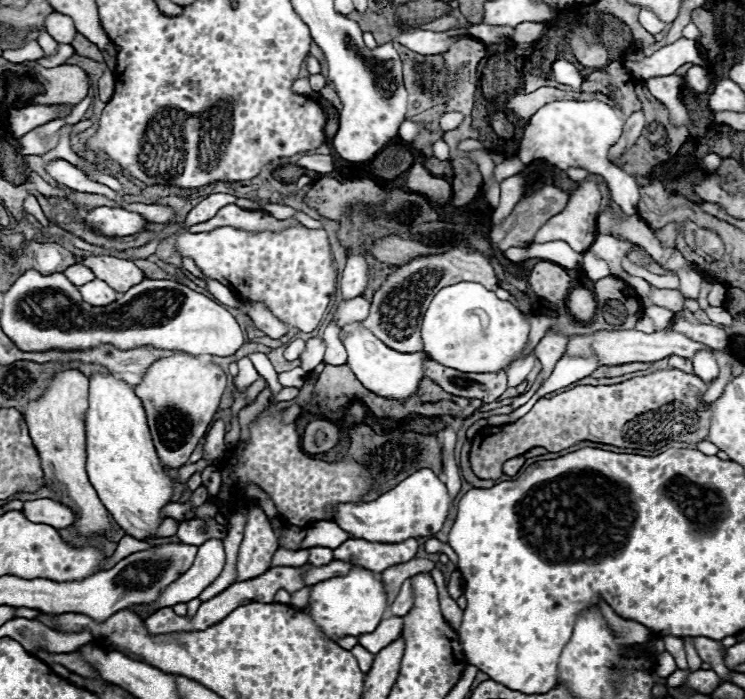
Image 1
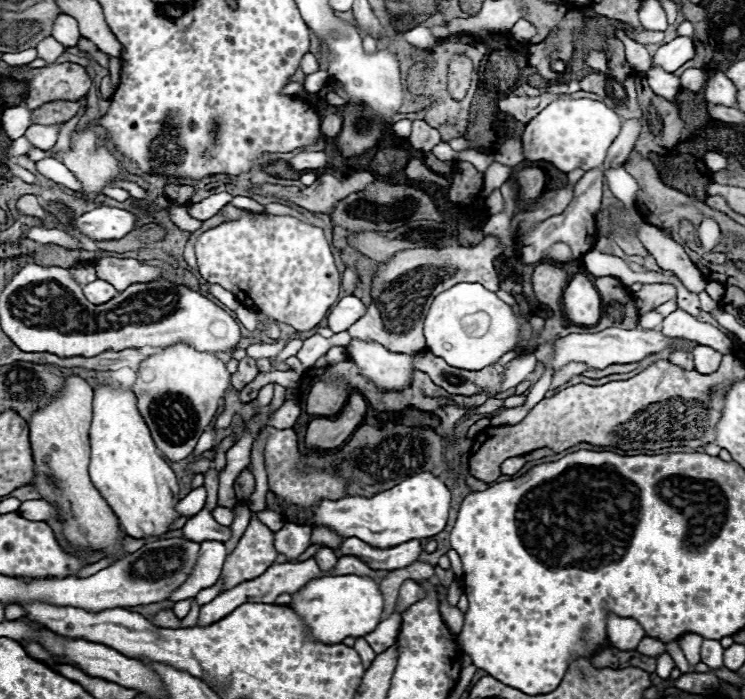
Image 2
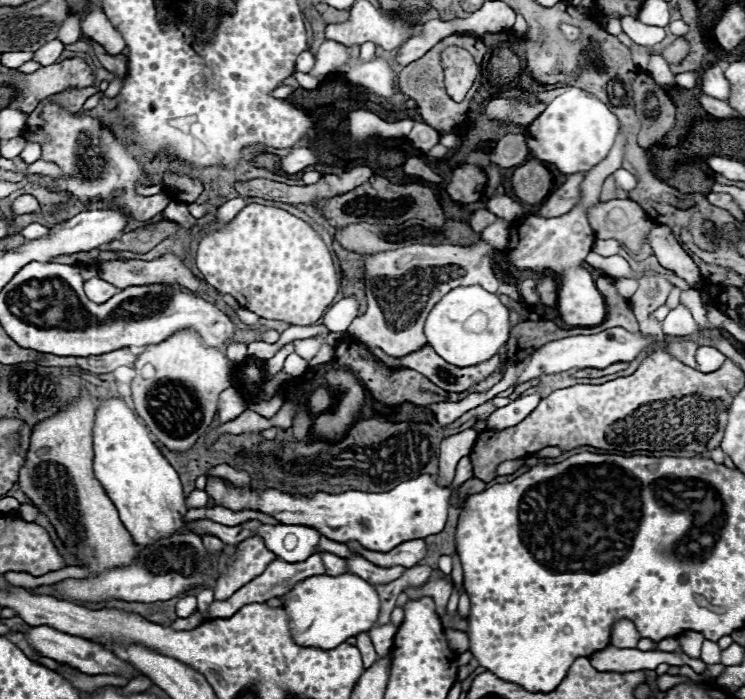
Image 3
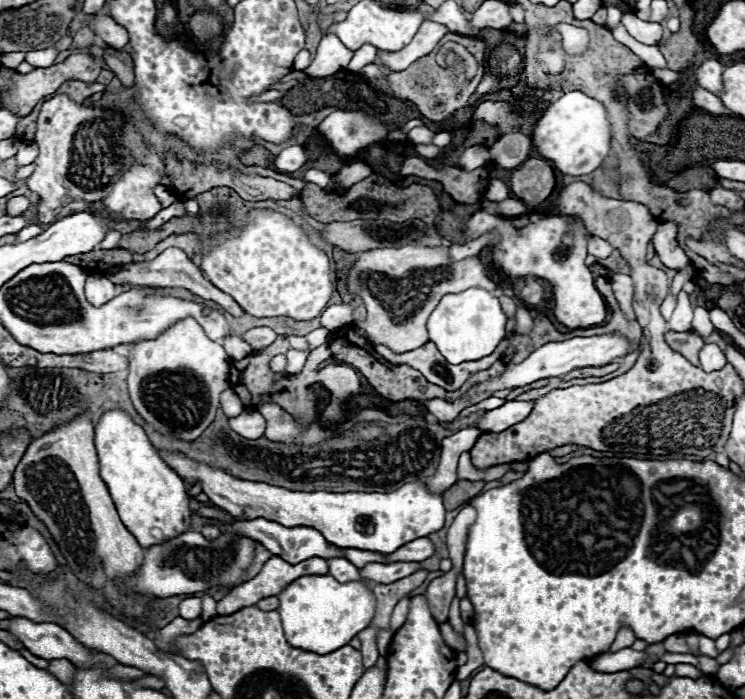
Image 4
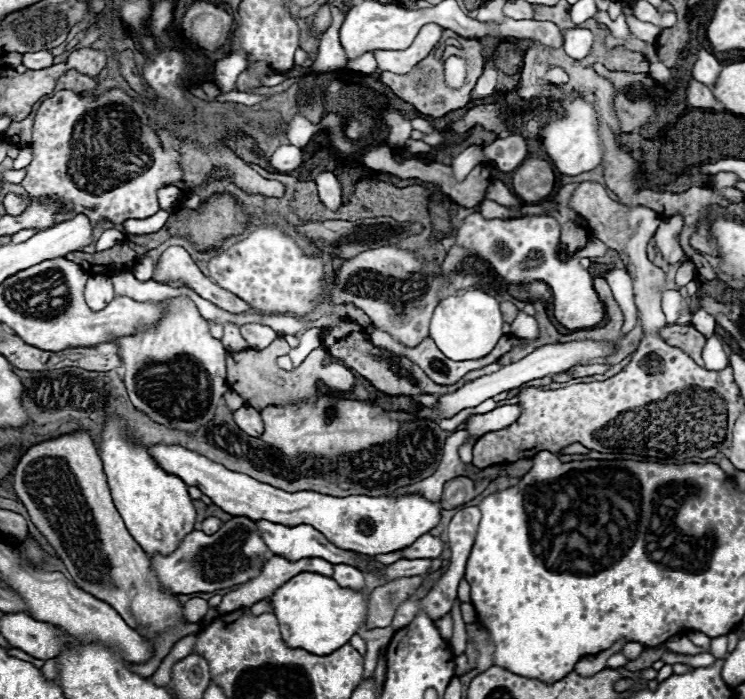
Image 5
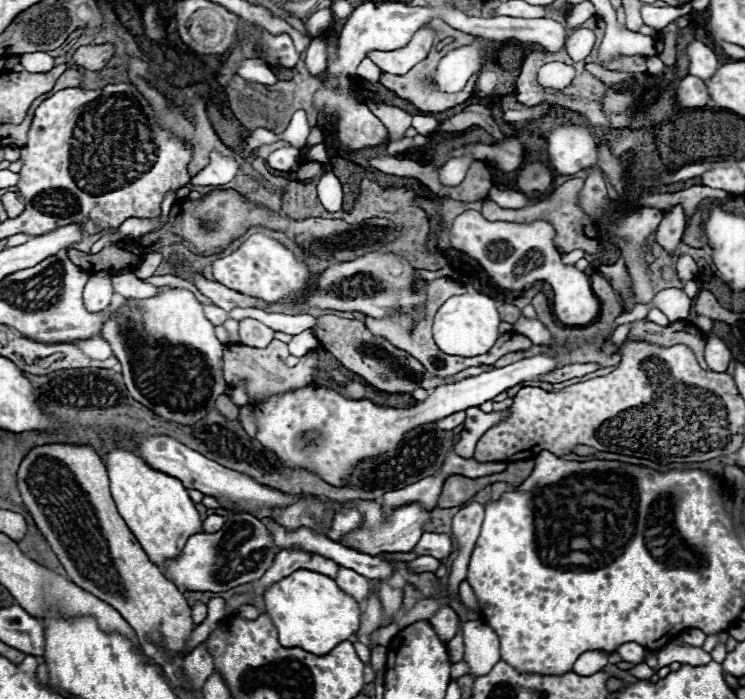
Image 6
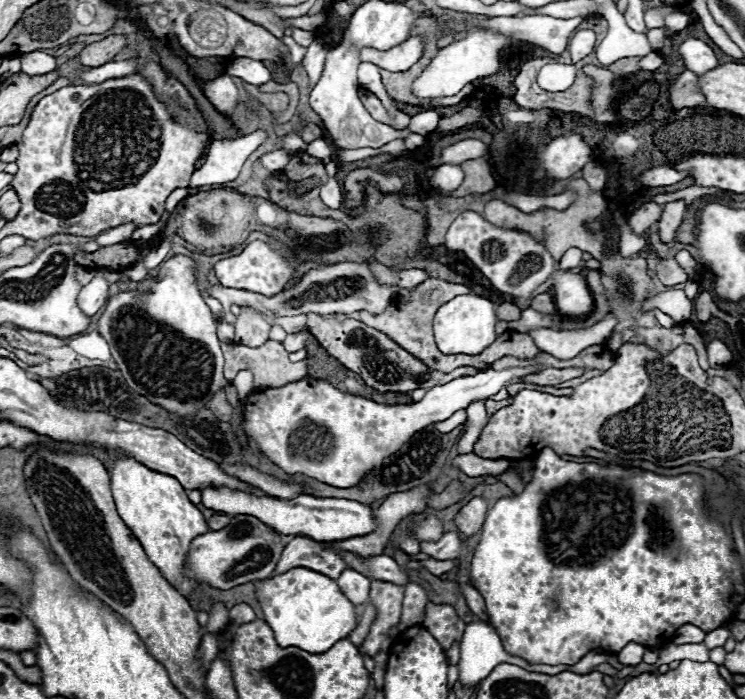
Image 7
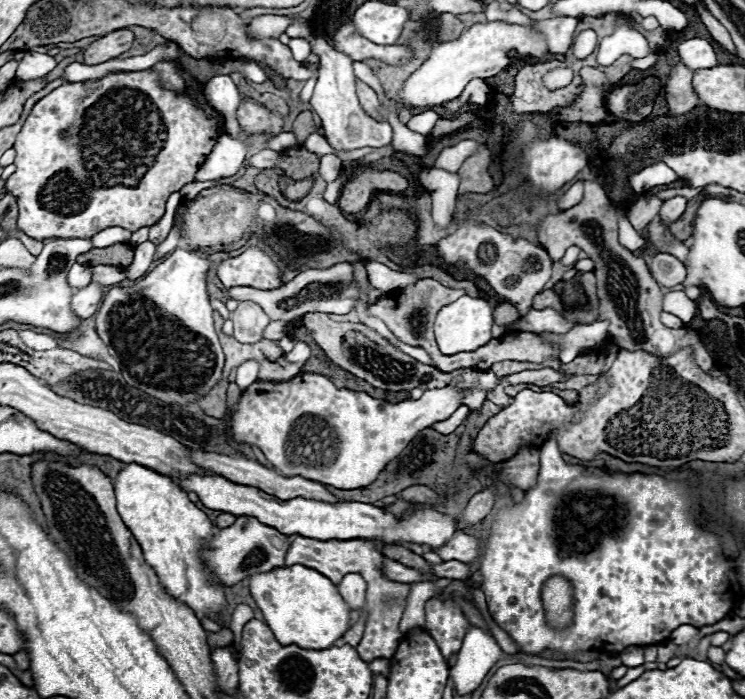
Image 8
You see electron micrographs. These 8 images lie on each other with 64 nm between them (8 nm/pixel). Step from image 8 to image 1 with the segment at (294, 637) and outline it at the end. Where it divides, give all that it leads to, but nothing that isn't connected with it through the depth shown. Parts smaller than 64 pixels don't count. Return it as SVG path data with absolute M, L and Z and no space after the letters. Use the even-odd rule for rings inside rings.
M356 566L346 576L334 576L310 586L310 600L304 612L310 614L322 632L334 640L340 636L362 636L376 630L386 606L388 598L380 576L368 568Z

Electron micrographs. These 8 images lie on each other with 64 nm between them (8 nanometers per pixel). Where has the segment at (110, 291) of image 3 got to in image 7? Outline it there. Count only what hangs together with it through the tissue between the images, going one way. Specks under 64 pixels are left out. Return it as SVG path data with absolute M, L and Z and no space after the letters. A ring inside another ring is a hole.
M98 272L98 274L82 288L82 292L80 292L80 296L78 296L78 306L82 308L84 314L94 316L100 308L106 306L108 298L110 298L110 284L106 282L104 274Z

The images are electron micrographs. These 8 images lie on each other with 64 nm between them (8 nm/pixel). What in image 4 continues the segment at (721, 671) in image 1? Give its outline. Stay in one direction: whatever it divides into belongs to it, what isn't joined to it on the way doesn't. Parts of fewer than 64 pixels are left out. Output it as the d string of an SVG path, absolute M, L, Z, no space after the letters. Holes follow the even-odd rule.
M700 636L700 656L708 656L708 658L718 658L718 650L714 646L714 640L712 638L706 638L706 636Z

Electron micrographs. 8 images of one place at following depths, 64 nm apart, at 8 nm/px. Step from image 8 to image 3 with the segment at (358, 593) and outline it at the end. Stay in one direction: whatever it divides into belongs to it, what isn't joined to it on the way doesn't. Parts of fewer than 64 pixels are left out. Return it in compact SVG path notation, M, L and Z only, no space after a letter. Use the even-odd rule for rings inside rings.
M322 552L322 562L324 562L324 568L326 568L326 574L330 576L340 576L340 574L346 574L346 564L344 564L344 558L338 558L330 552Z

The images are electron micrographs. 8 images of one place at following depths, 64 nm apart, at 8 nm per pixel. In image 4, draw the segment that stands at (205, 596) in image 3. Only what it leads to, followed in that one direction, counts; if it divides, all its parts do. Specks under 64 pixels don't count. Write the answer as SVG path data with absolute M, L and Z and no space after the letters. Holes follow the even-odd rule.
M204 594L202 596L202 614L200 614L200 618L204 622L208 622L214 616L216 616L216 600L210 594Z

